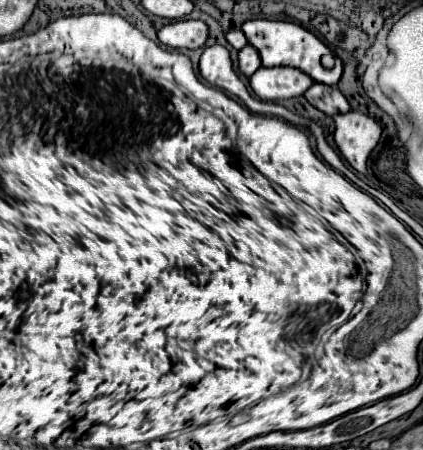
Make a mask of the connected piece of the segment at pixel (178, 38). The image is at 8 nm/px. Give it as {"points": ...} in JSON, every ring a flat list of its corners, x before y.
{"points":[[181,19,163,25,157,37,163,45,173,49,199,49,207,41,207,25,195,19]]}

